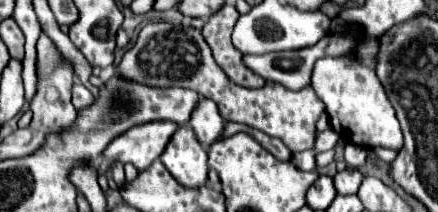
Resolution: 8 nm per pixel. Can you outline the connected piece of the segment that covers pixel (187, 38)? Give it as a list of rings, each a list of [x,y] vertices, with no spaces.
[[[152,20],[142,28],[138,42],[124,54],[116,72],[120,78],[152,88],[178,86],[194,90],[199,95],[201,92],[218,105],[225,120],[240,122],[268,136],[280,138],[292,152],[302,152],[314,146],[316,122],[326,110],[312,86],[292,92],[288,88],[282,88],[282,84],[278,82],[266,82],[262,88],[256,90],[234,84],[214,62],[212,50],[204,40],[202,30],[164,20]]]

